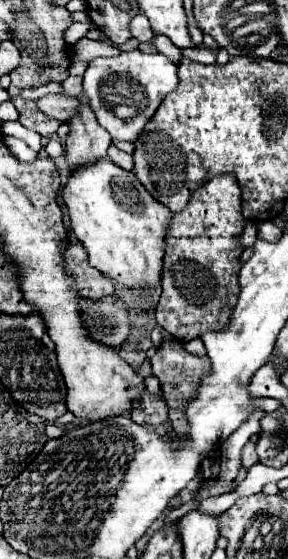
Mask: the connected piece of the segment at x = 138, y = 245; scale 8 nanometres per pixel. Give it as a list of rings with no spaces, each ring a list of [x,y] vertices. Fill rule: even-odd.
[[[102,159],[98,163],[80,167],[78,171],[70,173],[68,185],[62,191],[64,203],[70,213],[72,231],[78,237],[78,241],[84,245],[88,253],[88,263],[108,275],[110,279],[118,281],[122,287],[140,291],[140,289],[152,289],[162,277],[162,265],[164,265],[164,251],[166,251],[166,227],[170,225],[172,211],[158,203],[136,179],[132,171],[124,171],[118,165],[114,165],[110,159]]]

